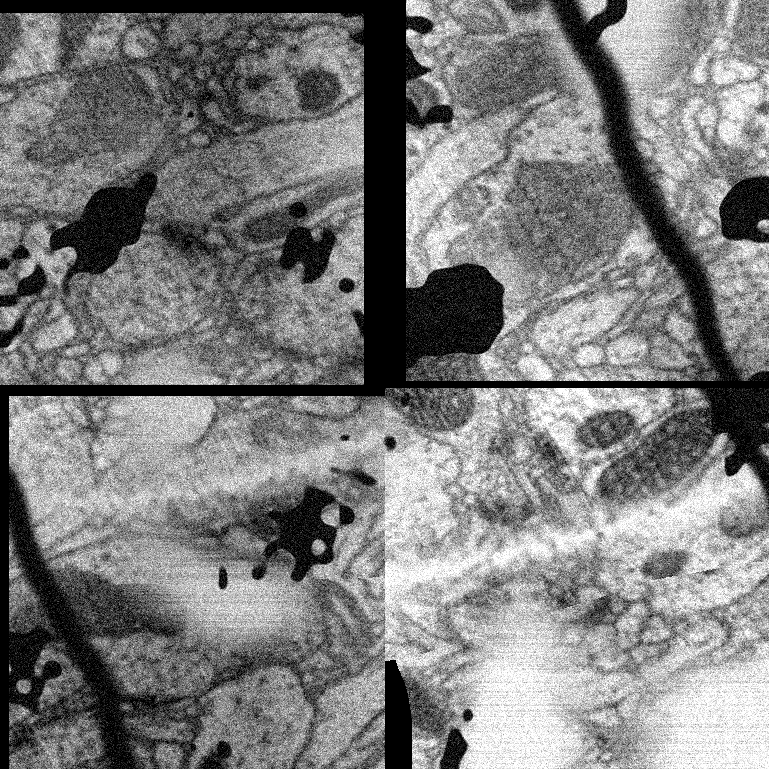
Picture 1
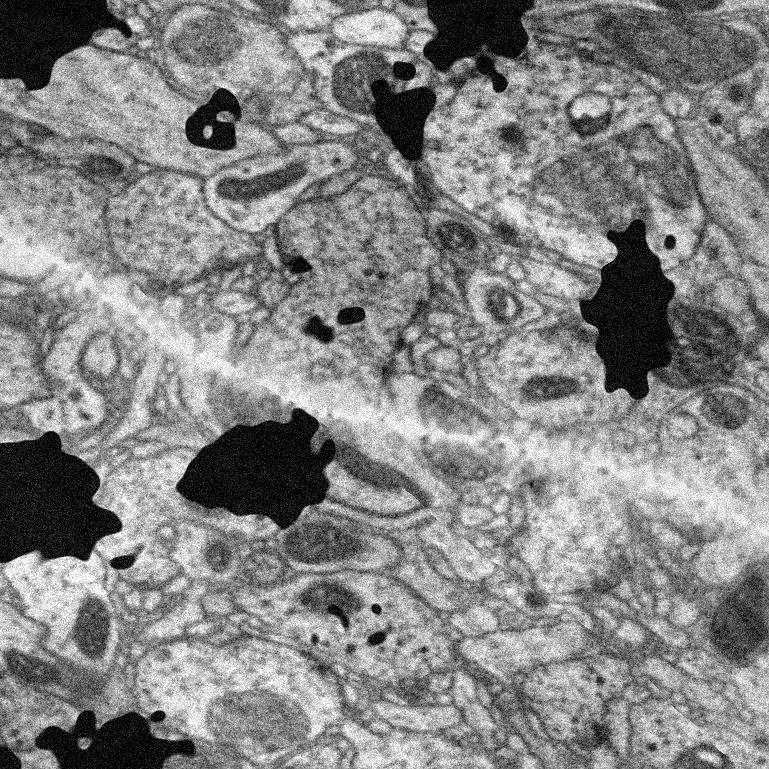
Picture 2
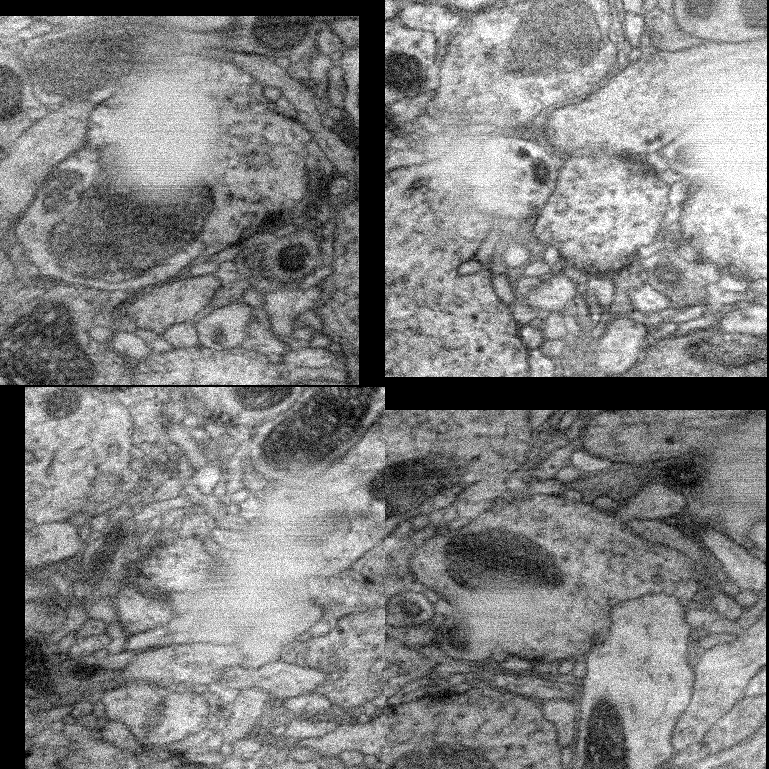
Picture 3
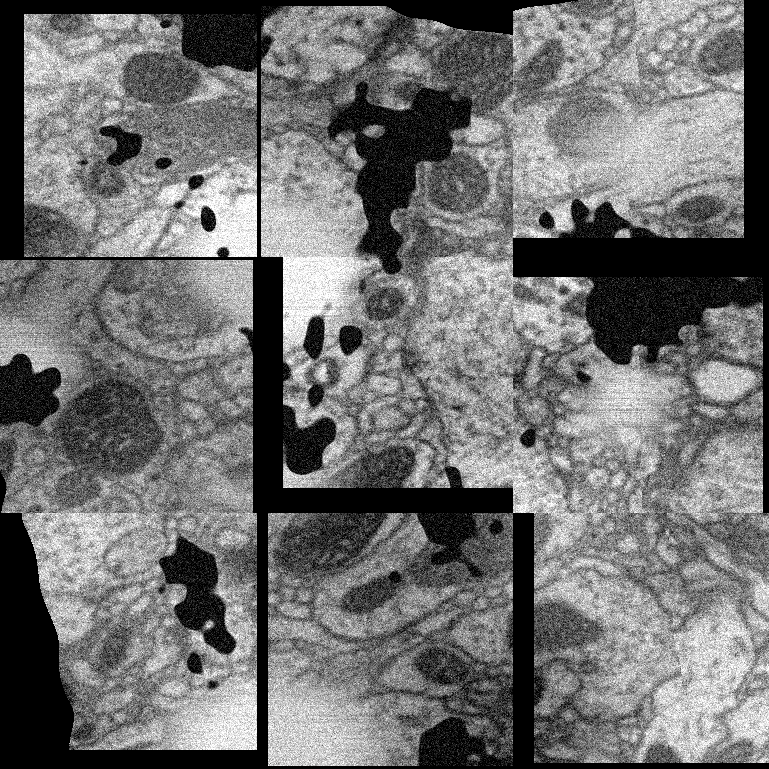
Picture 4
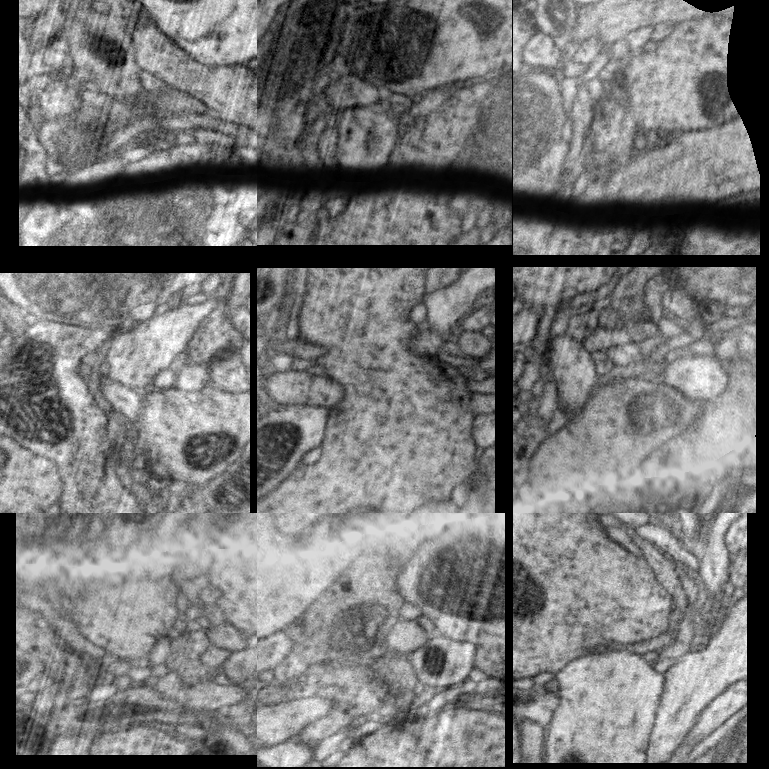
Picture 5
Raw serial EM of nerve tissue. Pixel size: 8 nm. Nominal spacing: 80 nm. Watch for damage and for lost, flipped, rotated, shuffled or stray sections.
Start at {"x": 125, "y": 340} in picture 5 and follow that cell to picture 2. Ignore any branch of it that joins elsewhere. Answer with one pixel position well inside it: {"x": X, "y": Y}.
{"x": 551, "y": 279}

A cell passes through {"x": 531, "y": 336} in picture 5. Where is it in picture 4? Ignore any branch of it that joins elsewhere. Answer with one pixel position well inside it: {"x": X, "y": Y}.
{"x": 574, "y": 425}

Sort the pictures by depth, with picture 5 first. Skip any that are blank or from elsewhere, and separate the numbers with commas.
5, 1, 3, 4, 2

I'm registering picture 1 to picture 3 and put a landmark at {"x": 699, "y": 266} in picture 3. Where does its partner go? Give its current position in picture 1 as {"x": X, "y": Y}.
{"x": 243, "y": 347}

